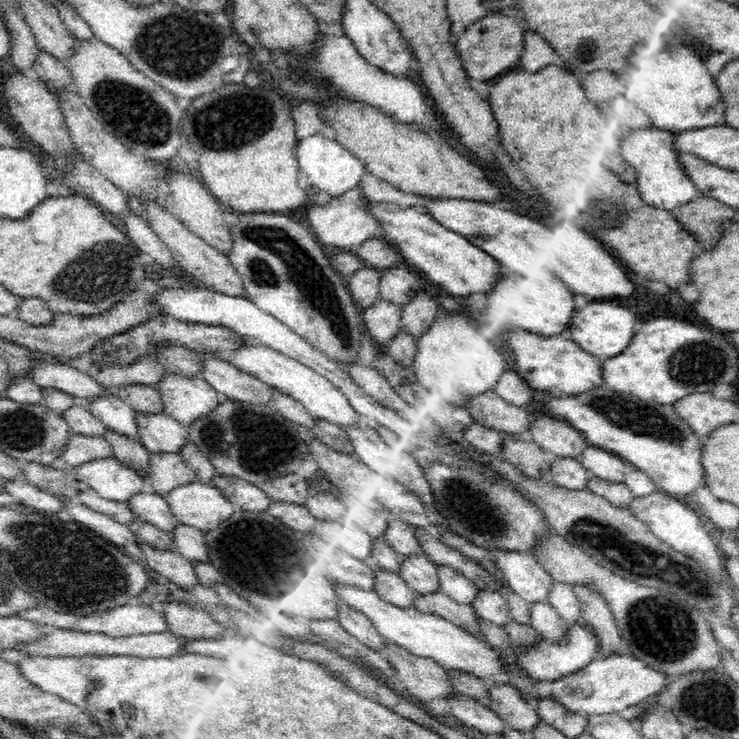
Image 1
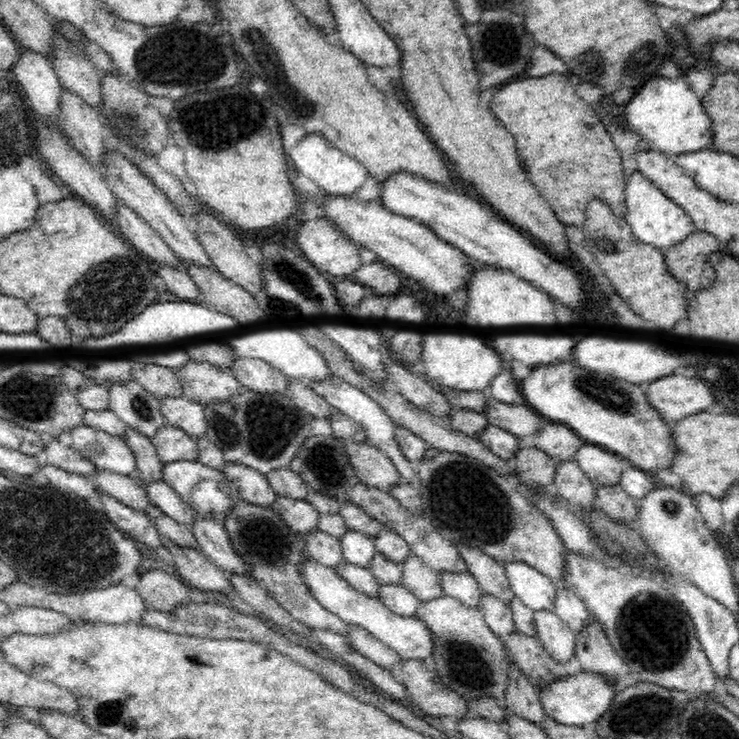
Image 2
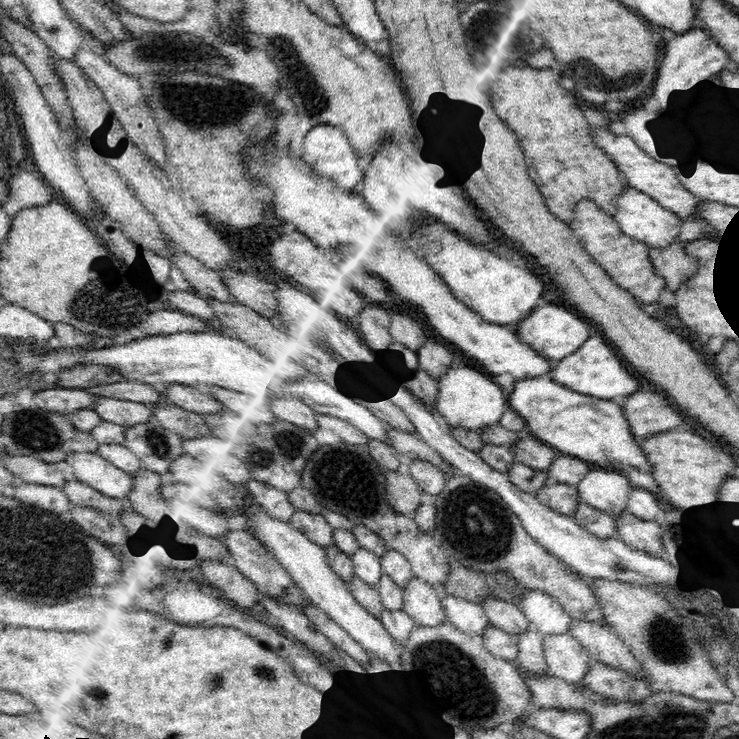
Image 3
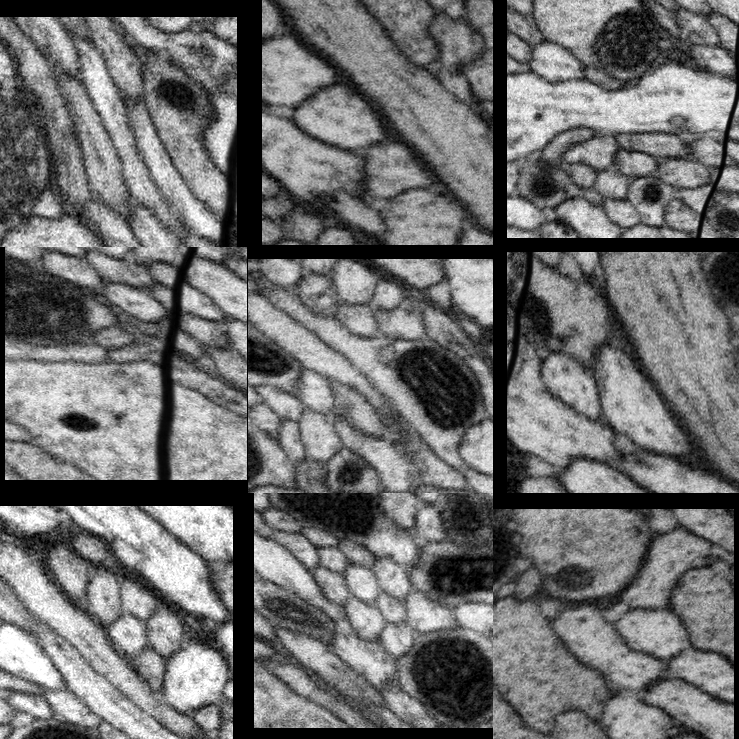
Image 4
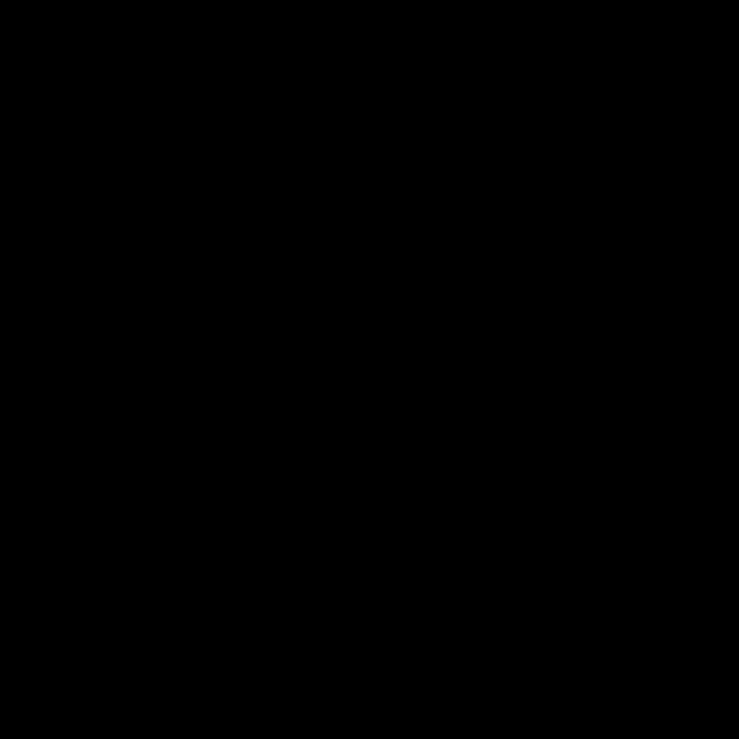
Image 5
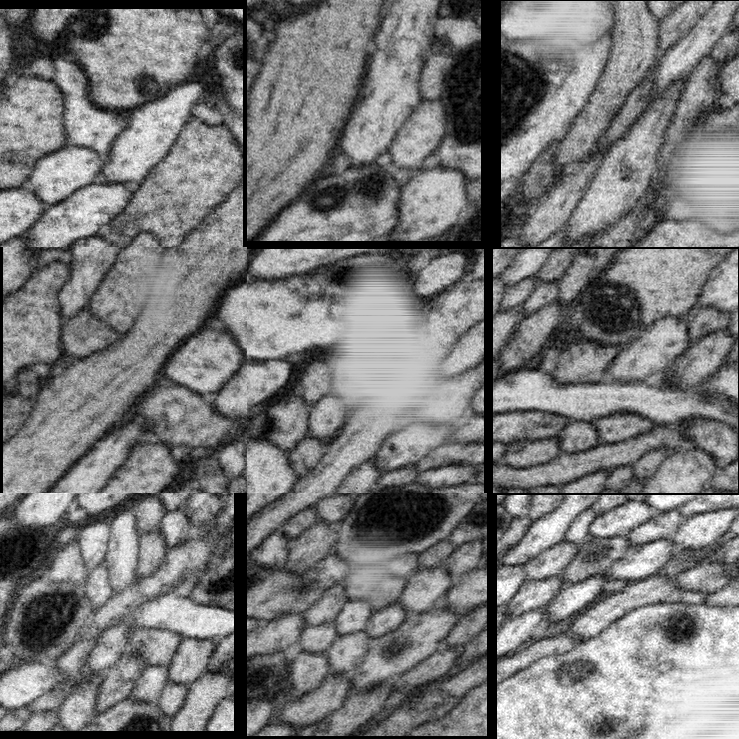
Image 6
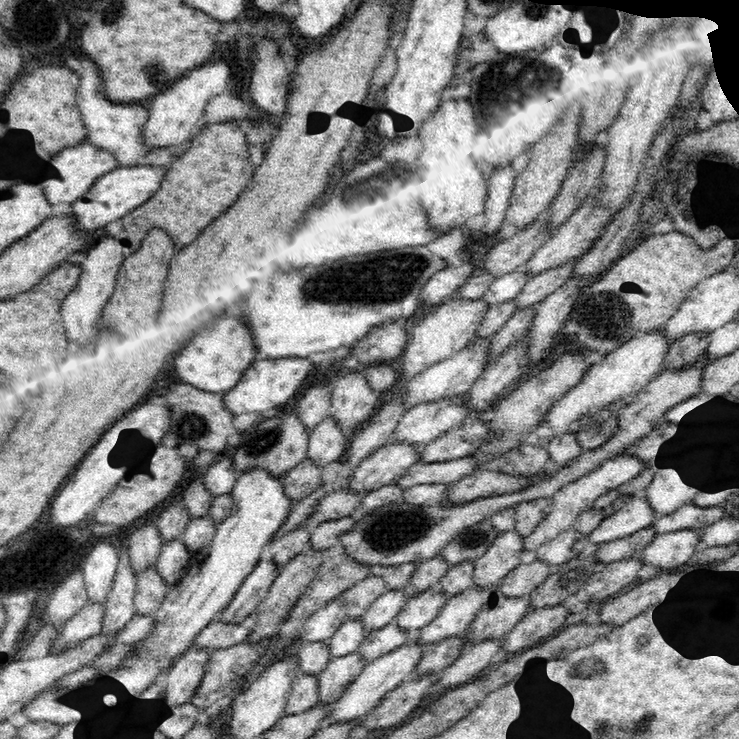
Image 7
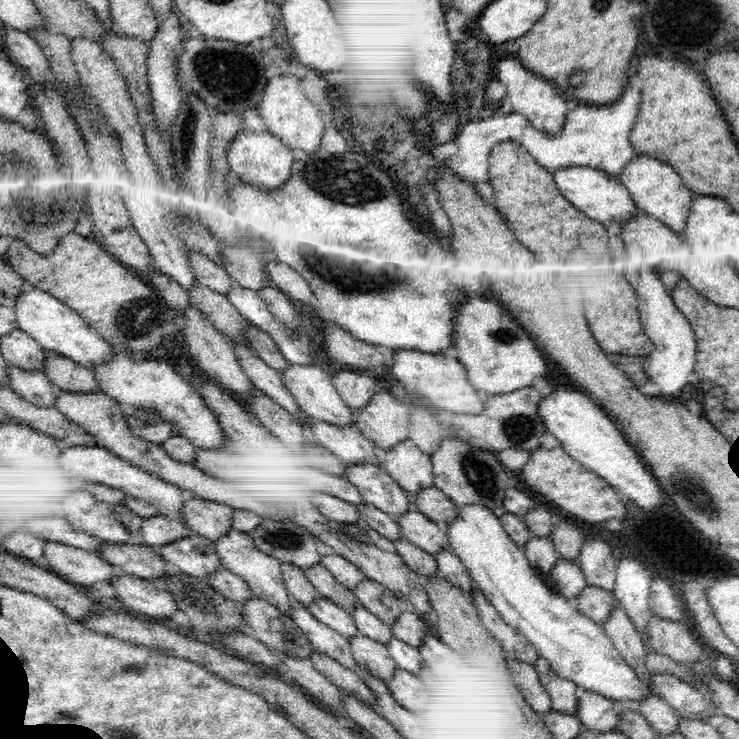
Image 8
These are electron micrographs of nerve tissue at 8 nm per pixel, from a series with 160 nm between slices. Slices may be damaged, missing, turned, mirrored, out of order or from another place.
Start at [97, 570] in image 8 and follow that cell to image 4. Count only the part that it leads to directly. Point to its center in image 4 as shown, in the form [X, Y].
[25, 248]

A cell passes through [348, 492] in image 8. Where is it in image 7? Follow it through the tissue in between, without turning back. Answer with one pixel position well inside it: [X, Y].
[449, 473]

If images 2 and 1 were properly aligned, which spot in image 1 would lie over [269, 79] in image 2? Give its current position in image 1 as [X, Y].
[264, 71]

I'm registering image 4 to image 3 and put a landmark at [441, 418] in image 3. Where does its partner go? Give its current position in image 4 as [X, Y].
[163, 679]

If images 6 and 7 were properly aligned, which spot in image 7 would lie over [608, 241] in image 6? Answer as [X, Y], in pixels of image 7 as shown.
[592, 245]

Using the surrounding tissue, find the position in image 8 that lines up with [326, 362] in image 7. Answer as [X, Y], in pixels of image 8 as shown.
[408, 361]

